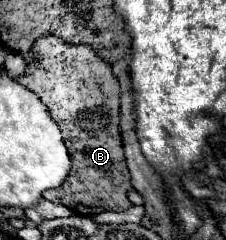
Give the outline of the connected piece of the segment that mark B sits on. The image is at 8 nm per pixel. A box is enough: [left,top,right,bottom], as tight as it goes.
[17,35,133,215]

